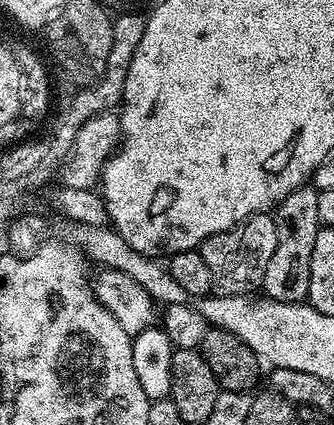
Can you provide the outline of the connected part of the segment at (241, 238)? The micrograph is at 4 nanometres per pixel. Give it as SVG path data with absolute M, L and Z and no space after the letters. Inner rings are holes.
M268 212L254 213L240 225L211 235L199 246L199 252L207 271L211 271L214 290L223 296L253 293L261 284L267 263L271 263L276 242L277 222Z

